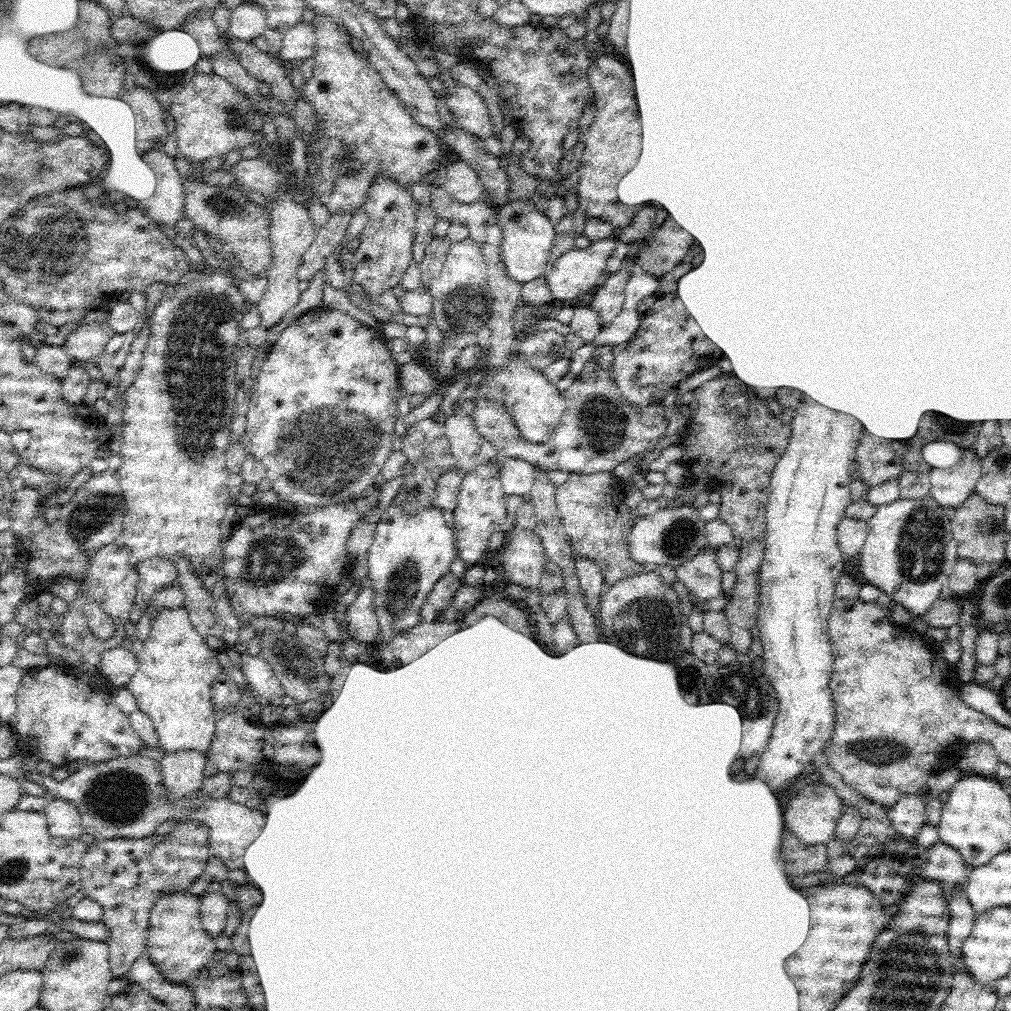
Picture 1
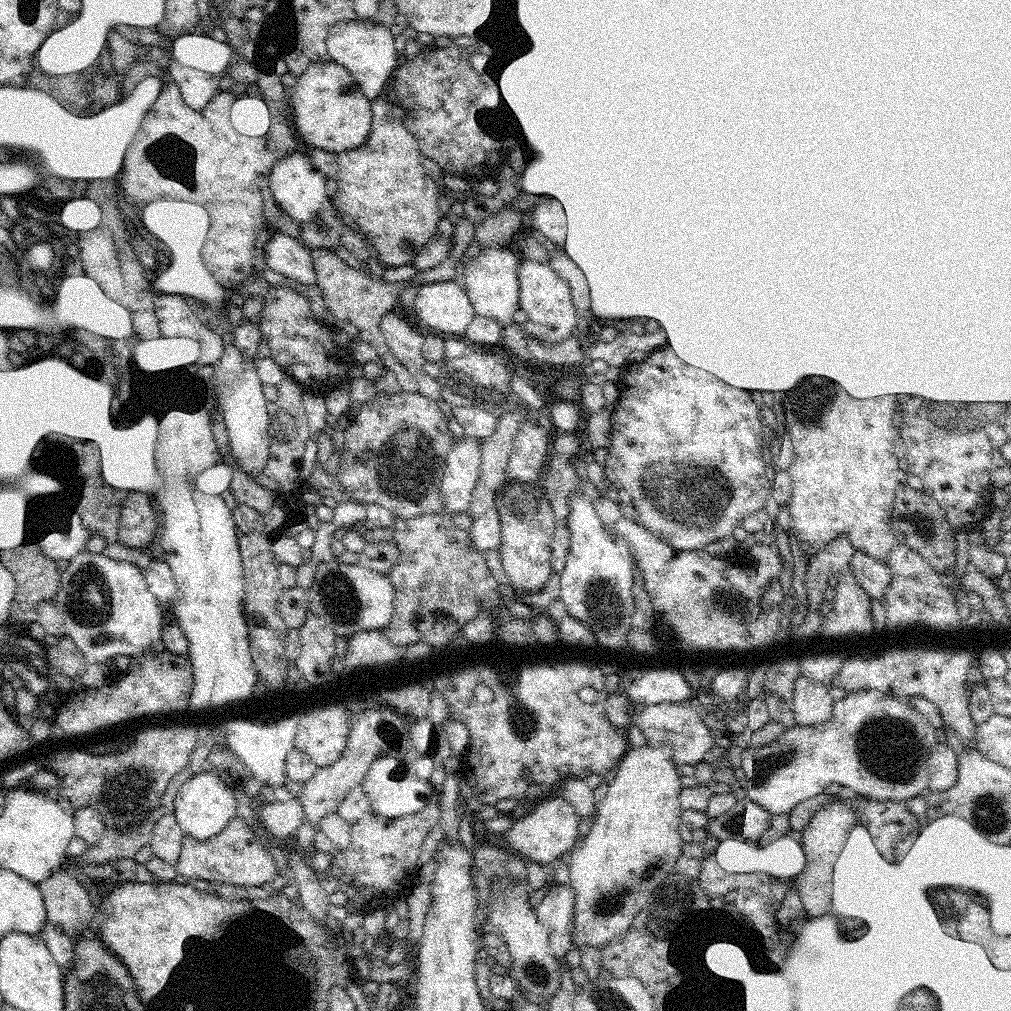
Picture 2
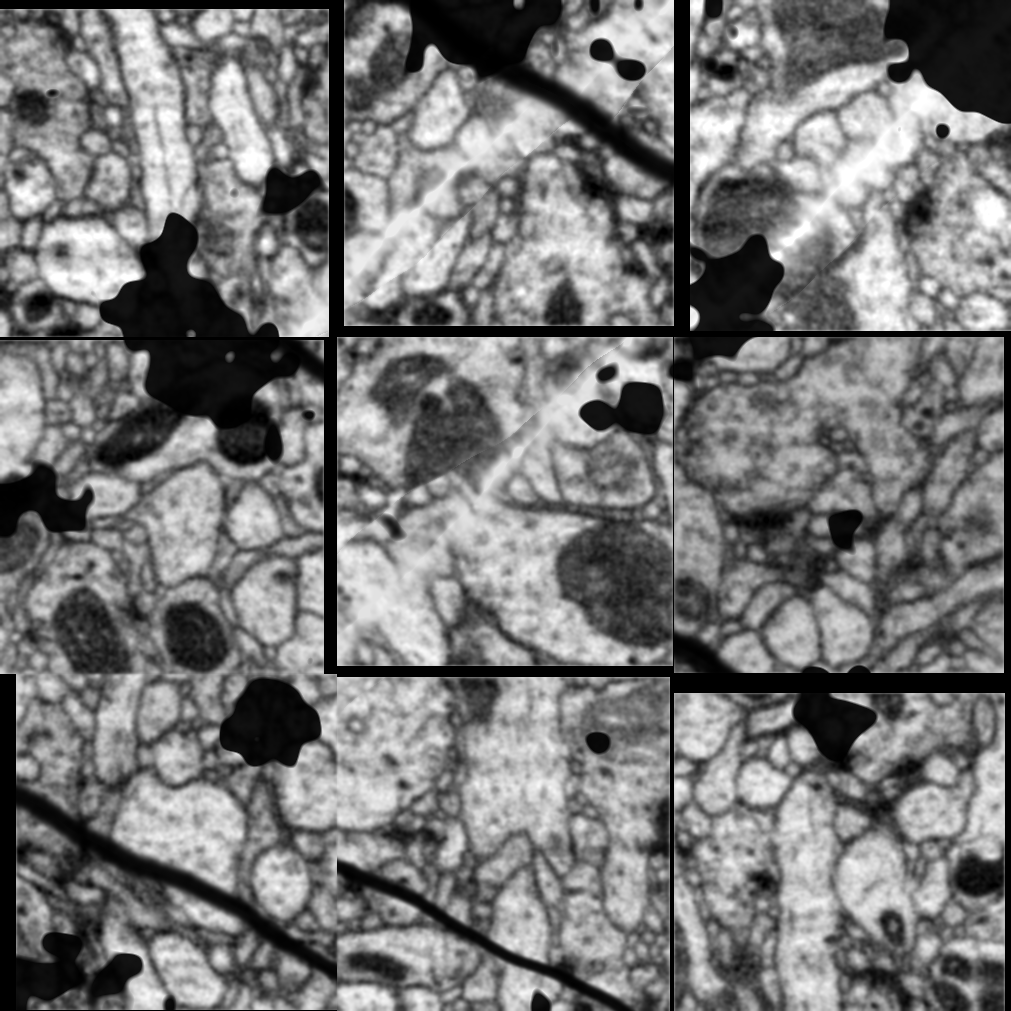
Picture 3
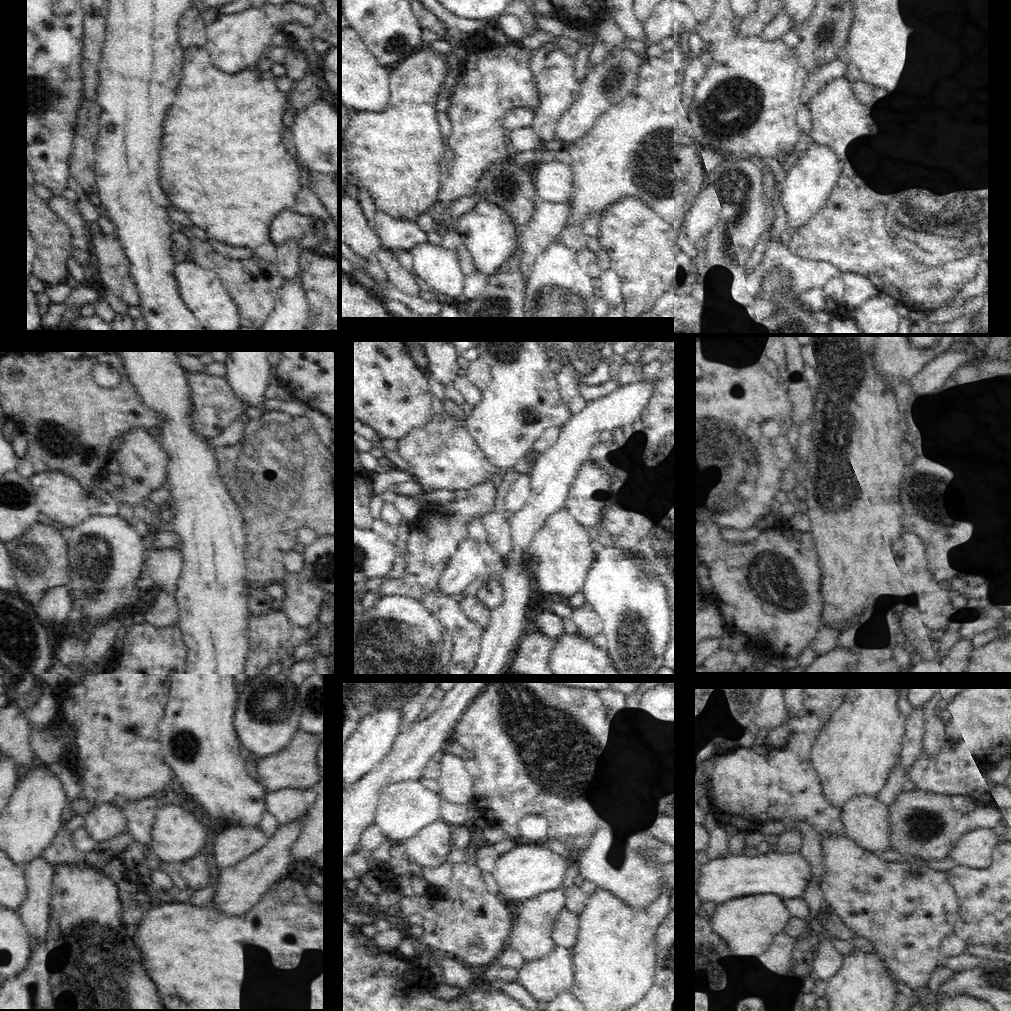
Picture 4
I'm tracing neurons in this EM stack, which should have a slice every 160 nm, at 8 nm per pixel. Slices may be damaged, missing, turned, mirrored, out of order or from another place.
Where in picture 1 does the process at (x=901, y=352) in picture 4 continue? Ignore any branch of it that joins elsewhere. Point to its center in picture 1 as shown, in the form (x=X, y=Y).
(x=113, y=357)

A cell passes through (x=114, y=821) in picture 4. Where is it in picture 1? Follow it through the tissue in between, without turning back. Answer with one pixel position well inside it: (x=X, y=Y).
(x=909, y=817)

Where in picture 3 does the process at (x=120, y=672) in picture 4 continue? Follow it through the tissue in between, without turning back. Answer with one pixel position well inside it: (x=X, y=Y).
(x=436, y=409)

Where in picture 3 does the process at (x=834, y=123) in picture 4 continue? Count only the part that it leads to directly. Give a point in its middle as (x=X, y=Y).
(x=868, y=113)

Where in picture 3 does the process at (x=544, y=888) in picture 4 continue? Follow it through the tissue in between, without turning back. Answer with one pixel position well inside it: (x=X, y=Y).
(x=928, y=811)

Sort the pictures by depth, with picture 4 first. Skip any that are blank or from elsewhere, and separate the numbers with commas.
4, 1, 2, 3

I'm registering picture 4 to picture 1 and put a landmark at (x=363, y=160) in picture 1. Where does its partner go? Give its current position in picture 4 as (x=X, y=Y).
(x=659, y=158)

